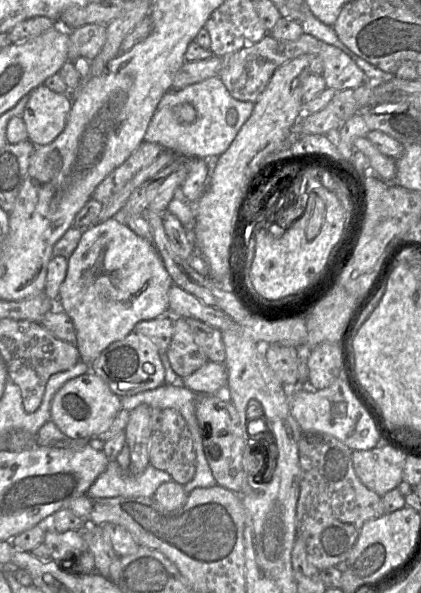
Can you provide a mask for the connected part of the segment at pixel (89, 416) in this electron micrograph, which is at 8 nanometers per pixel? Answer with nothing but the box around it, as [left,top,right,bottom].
[51,371,122,439]

